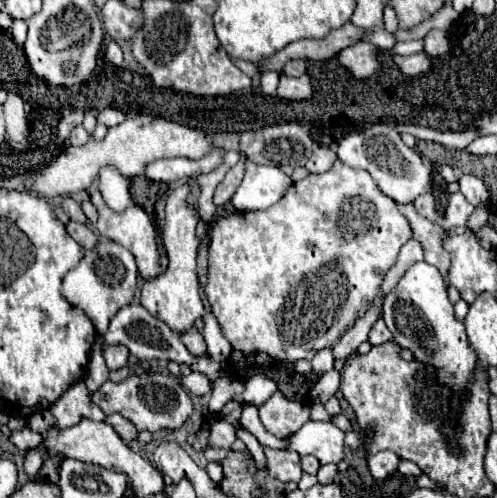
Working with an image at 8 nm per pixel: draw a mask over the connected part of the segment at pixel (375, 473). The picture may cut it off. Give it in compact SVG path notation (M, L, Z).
M378 451L376 455L372 455L368 459L370 465L370 473L374 479L386 479L388 475L392 475L398 467L398 455L392 451Z

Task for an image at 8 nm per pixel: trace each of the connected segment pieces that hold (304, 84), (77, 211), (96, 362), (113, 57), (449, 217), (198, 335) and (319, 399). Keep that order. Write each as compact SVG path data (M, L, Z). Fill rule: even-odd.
M302 75L302 77L280 77L278 97L288 99L288 101L310 99L310 97L312 97L310 77L308 77L308 75Z
M64 197L64 199L62 199L62 209L64 209L64 213L66 213L72 221L78 221L78 223L86 223L86 221L88 221L86 215L82 213L80 203L74 201L72 197Z
M104 335L96 337L96 343L92 347L92 355L90 355L90 363L88 363L88 373L86 373L86 386L90 394L93 394L102 383L108 381L108 367L104 363Z
M110 41L110 43L108 43L108 49L106 49L106 63L116 65L116 67L122 65L122 49L118 47L116 41Z
M452 193L448 199L448 207L444 211L444 219L442 219L442 227L450 229L450 227L466 226L470 213L473 213L475 207L464 199L464 195Z
M196 319L186 333L180 333L180 339L192 355L198 355L198 357L206 355L206 343L202 337L202 319Z
M332 369L332 371L324 373L324 375L318 379L316 387L312 389L314 401L316 401L316 403L326 403L326 399L332 397L332 395L338 391L338 381L340 381L340 371Z

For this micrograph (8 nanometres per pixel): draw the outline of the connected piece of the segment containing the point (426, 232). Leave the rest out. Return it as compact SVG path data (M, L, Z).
M412 203L408 205L398 205L400 213L410 221L412 227L412 239L416 239L422 249L424 249L424 261L436 265L444 277L448 277L448 263L450 263L450 255L446 253L446 249L442 247L442 233L444 229L428 219L424 219L416 207Z

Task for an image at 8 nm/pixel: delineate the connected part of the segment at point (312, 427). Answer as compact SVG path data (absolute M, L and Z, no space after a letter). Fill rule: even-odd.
M308 421L296 435L288 437L288 449L300 455L314 455L322 465L338 463L344 459L344 431L340 431L332 421L316 423Z

